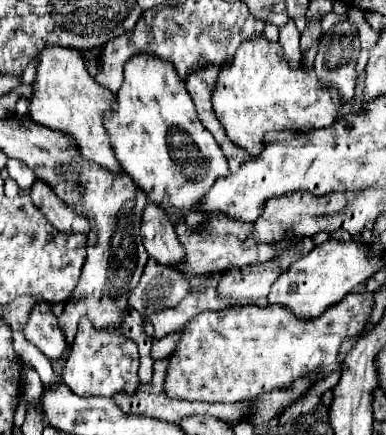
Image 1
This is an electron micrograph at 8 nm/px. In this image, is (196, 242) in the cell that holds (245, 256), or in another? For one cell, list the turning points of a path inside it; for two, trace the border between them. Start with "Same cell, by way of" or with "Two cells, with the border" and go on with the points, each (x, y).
Same cell, by way of (221, 250)

